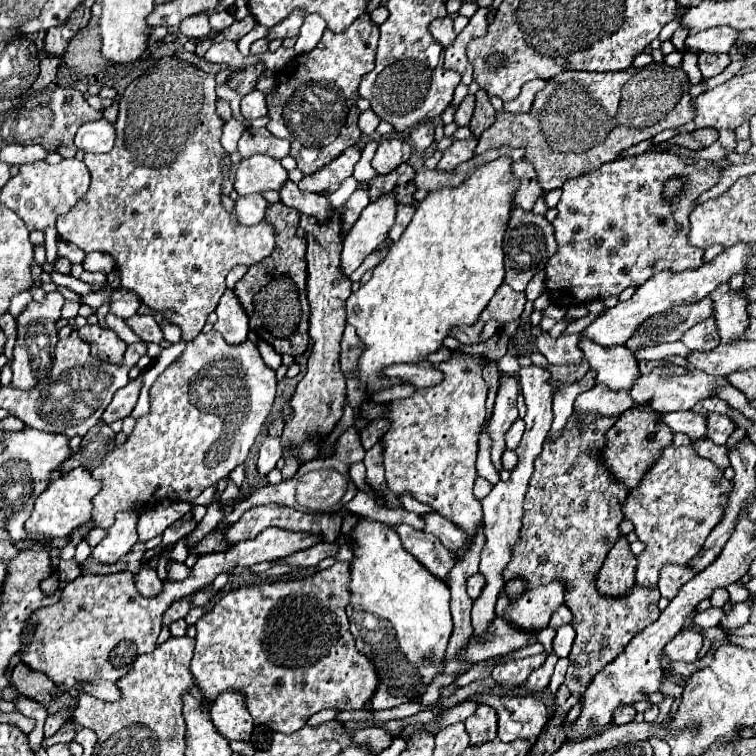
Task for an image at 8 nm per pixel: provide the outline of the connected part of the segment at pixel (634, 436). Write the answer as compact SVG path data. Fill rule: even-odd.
M635 405L633 409L625 411L607 433L603 463L621 483L627 485L627 489L633 489L635 485L639 485L643 471L647 471L651 463L655 463L655 457L659 457L659 453L667 445L671 445L671 439L673 439L673 431L661 421L659 411L655 411L651 405Z

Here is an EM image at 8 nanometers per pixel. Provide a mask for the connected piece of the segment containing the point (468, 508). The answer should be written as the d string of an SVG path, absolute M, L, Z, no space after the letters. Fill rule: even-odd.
M453 351L453 355L437 363L445 377L439 385L427 389L415 389L409 399L397 399L389 403L389 411L385 419L391 421L389 431L383 435L383 465L385 465L385 479L387 487L399 497L409 493L419 503L429 503L439 515L453 521L459 529L467 531L471 537L471 529L477 529L483 523L483 509L481 503L473 495L473 481L477 477L475 459L477 459L477 439L479 427L485 421L485 401L487 401L487 383L483 379L483 367L479 355L465 355L461 351Z

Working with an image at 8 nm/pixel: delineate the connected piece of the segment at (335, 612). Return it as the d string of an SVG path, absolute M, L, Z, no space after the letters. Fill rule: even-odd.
M337 561L333 567L305 579L241 587L225 593L195 625L197 645L191 673L205 697L213 701L221 691L241 691L255 725L267 725L285 735L301 729L321 709L363 709L377 691L379 677L371 661L355 649L355 639L349 631L345 613L351 597L347 593L349 581L349 563Z

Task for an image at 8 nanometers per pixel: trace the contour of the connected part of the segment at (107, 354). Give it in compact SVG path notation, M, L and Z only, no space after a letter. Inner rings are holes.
M87 323L85 327L79 329L79 337L83 341L89 341L93 357L99 357L101 361L107 361L107 363L123 361L123 353L127 349L127 345L109 327Z

